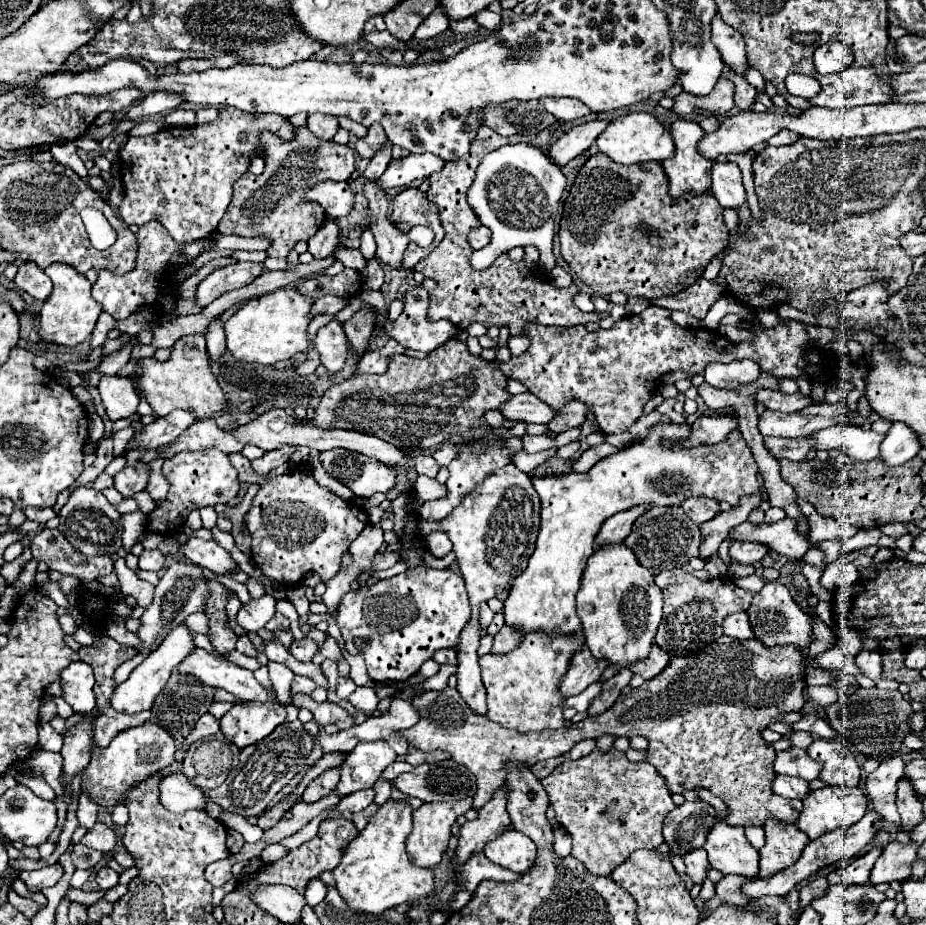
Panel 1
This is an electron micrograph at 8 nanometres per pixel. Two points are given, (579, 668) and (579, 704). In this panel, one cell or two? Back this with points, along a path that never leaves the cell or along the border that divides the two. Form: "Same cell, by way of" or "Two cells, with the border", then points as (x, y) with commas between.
Two cells, with the border (565, 698), (574, 695), (579, 695), (580, 693), (582, 693), (582, 691), (585, 691), (592, 683), (595, 683), (596, 681), (600, 680)

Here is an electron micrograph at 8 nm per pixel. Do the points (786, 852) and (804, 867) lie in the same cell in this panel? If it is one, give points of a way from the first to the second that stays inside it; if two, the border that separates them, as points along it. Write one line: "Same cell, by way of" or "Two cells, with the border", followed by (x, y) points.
Two cells, with the border (758, 877), (760, 879), (769, 879), (776, 875), (776, 873), (791, 867), (802, 856), (804, 847), (811, 840)

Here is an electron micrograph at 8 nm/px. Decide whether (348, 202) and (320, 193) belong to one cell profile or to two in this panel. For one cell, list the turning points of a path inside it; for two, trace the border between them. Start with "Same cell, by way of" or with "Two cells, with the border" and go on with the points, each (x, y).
Same cell, by way of (334, 193)

